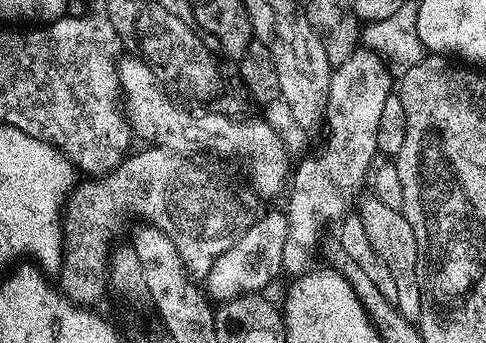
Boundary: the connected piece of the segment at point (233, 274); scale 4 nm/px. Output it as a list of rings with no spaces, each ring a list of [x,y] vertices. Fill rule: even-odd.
[[[284,210],[269,211],[266,215],[258,214],[254,218],[251,229],[227,249],[211,265],[207,276],[207,291],[210,296],[219,301],[233,299],[236,295],[257,293],[267,286],[269,282],[276,280],[282,274],[283,245],[286,244],[288,229],[288,217]]]

